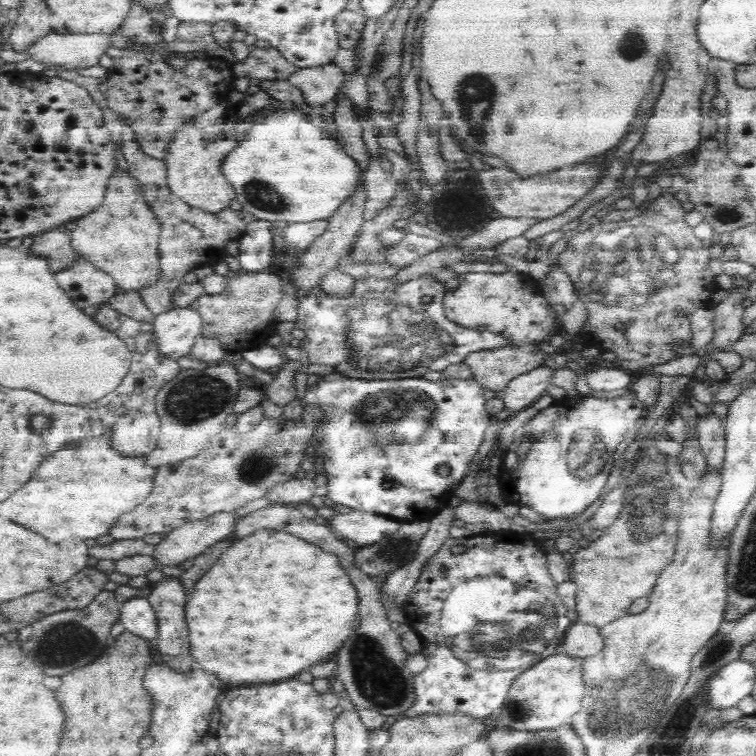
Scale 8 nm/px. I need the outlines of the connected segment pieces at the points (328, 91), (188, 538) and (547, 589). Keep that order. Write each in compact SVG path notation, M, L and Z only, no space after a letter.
M334 64L323 65L299 69L287 79L302 93L306 109L318 112L332 105L344 82L344 70Z
M233 512L216 514L202 521L190 522L172 530L166 538L158 542L152 550L152 560L156 566L180 566L185 560L194 559L196 556L205 552L212 544L224 541L234 532L235 520Z
M510 530L469 538L450 536L442 544L440 550L430 558L426 568L422 569L416 584L404 600L403 611L407 615L409 626L414 630L418 624L418 604L442 604L442 600L444 603L439 623L420 614L420 624L428 626L422 630L422 638L426 637L426 651L423 655L428 665L415 675L416 704L402 716L422 711L462 709L478 717L491 717L500 711L512 683L521 671L556 652L554 642L559 644L559 639L572 621L568 616L569 610L557 595L557 585L550 577L546 556L546 552L530 533L515 534Z

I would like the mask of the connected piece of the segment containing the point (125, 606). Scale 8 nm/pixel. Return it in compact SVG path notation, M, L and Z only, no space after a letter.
M134 595L121 602L118 620L145 638L157 638L157 616L146 595Z

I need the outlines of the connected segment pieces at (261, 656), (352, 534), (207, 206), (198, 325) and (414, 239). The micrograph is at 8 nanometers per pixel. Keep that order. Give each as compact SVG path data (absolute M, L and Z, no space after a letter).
M260 528L252 532L246 538L240 538L238 542L232 542L224 554L216 560L212 570L198 582L196 592L190 596L188 606L185 608L185 618L189 636L189 650L194 662L198 660L202 668L210 672L218 672L224 680L224 687L236 684L259 684L293 678L297 673L306 670L306 666L314 665L318 660L331 661L335 654L347 642L351 634L359 627L359 600L357 590L353 586L348 574L340 568L339 558L329 552L324 552L318 544L308 542L304 538L298 538L290 532L275 530L274 528Z
M350 510L326 518L326 525L357 547L361 547L374 544L392 534L400 523L380 513Z
M231 105L214 124L204 128L196 128L192 122L184 123L163 146L162 162L166 166L168 188L188 206L216 212L228 207L230 200L234 199L231 184L220 173L220 160L235 145L236 126L240 119L238 106Z
M194 303L171 307L158 314L153 322L154 340L158 349L174 359L189 356L194 339L201 333L203 326L201 310Z
M408 232L402 236L402 240L398 240L396 244L388 247L388 262L404 268L416 260L420 260L422 256L438 250L438 248L442 248L438 240Z

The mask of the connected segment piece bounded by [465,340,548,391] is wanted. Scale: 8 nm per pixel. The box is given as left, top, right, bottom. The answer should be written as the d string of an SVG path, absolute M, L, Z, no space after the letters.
M510 340L509 343L499 347L486 347L480 350L470 351L466 355L465 361L472 369L473 377L487 389L500 391L510 382L511 378L542 366L548 354L540 349L537 342L515 343Z

